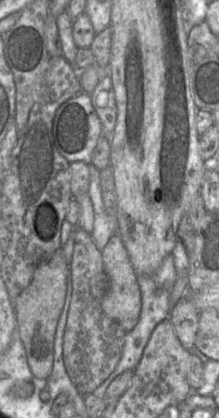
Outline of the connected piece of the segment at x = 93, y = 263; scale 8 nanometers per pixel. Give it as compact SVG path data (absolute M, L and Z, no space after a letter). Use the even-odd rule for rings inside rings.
M75 227L75 245L69 264L72 295L63 336L63 360L72 383L85 396L93 393L115 370L122 356L127 332L102 308L102 300L108 289L108 276L101 251L95 246L91 233Z

